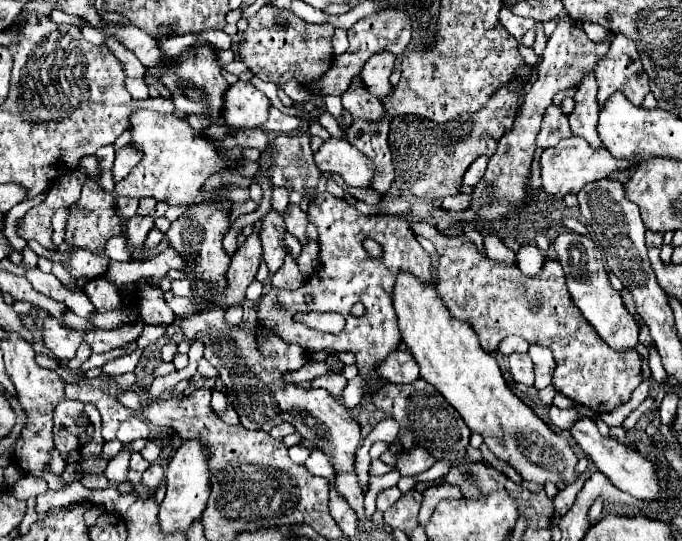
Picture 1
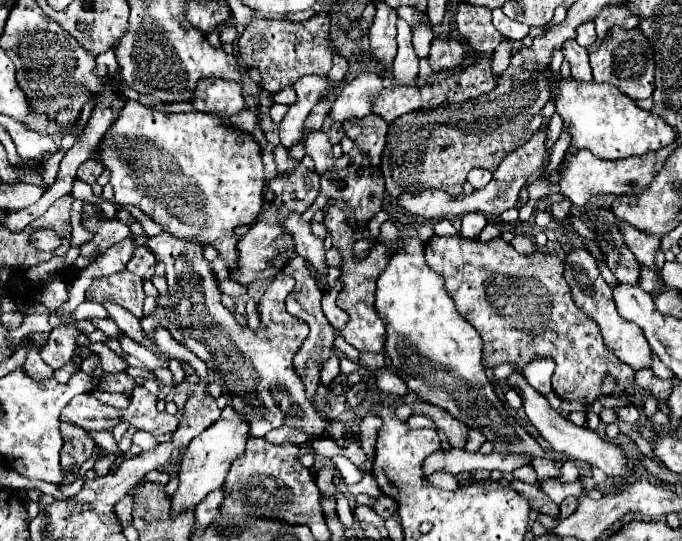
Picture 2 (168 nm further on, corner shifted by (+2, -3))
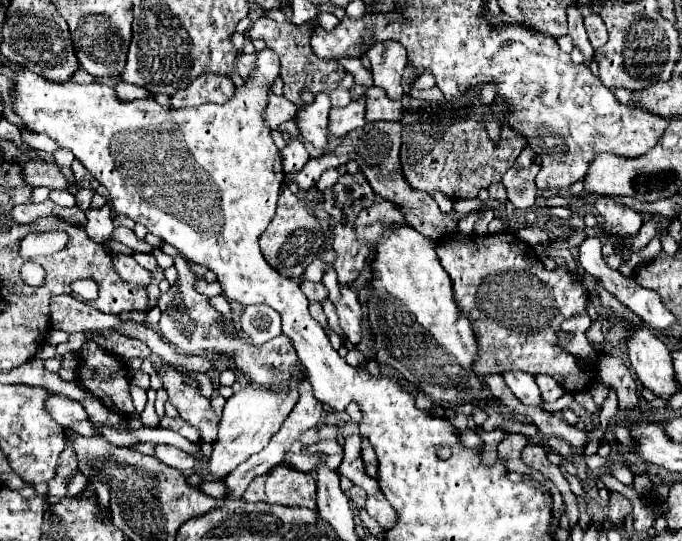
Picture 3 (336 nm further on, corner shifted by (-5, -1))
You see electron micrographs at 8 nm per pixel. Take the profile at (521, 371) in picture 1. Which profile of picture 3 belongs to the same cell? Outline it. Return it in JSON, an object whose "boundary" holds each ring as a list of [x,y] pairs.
{"boundary":[[[514,371],[514,373],[504,373],[502,375],[506,385],[512,389],[512,393],[524,403],[524,405],[532,405],[532,407],[542,407],[544,399],[540,395],[540,389],[534,381],[534,377],[530,373],[522,373],[522,371]]]}

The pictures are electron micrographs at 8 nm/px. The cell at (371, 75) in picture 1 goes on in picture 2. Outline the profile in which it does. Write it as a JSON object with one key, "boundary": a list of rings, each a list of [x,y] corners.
{"boundary":[[[361,73],[337,93],[329,117],[335,123],[361,119],[371,113],[371,103],[383,89],[383,79],[375,73]]]}

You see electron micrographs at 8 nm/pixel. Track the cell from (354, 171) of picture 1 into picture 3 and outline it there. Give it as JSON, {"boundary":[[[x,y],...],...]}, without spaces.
{"boundary":[[[318,93],[316,101],[304,111],[300,111],[296,119],[302,139],[310,141],[316,149],[322,151],[328,147],[328,111],[330,111],[328,95]]]}

